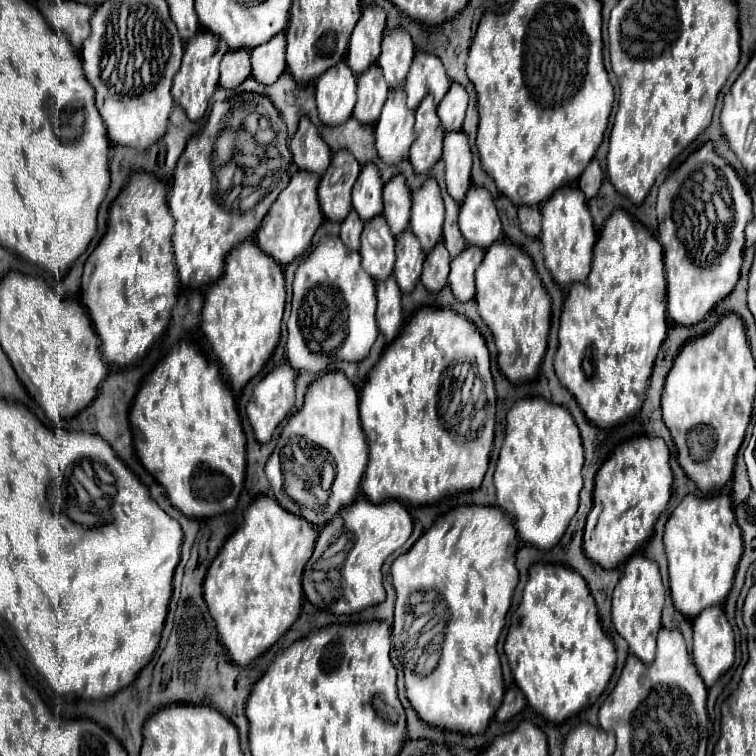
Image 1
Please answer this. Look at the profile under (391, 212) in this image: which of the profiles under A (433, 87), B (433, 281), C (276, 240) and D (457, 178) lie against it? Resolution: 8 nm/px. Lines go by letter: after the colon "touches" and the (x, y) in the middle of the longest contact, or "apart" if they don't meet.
A: apart
B: apart
C: apart
D: apart

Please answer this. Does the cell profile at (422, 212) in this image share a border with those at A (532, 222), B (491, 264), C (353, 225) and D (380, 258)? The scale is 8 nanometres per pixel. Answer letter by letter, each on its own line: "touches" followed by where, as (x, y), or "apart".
A: apart
B: apart
C: apart
D: apart

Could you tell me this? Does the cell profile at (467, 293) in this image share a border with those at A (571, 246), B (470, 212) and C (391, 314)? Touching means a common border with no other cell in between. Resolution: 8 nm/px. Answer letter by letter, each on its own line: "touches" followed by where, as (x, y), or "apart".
A: apart
B: touches (477, 245)
C: apart

